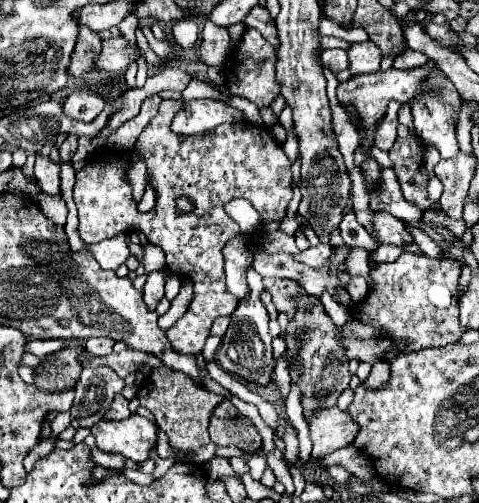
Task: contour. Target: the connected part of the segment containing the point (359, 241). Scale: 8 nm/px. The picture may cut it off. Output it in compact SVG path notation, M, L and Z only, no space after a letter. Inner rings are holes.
M350 210L348 214L344 214L344 222L340 222L340 232L342 232L344 242L348 246L352 246L352 248L364 248L366 252L372 252L374 246L378 246L370 238L370 234L366 232L366 228L358 222L354 210Z

